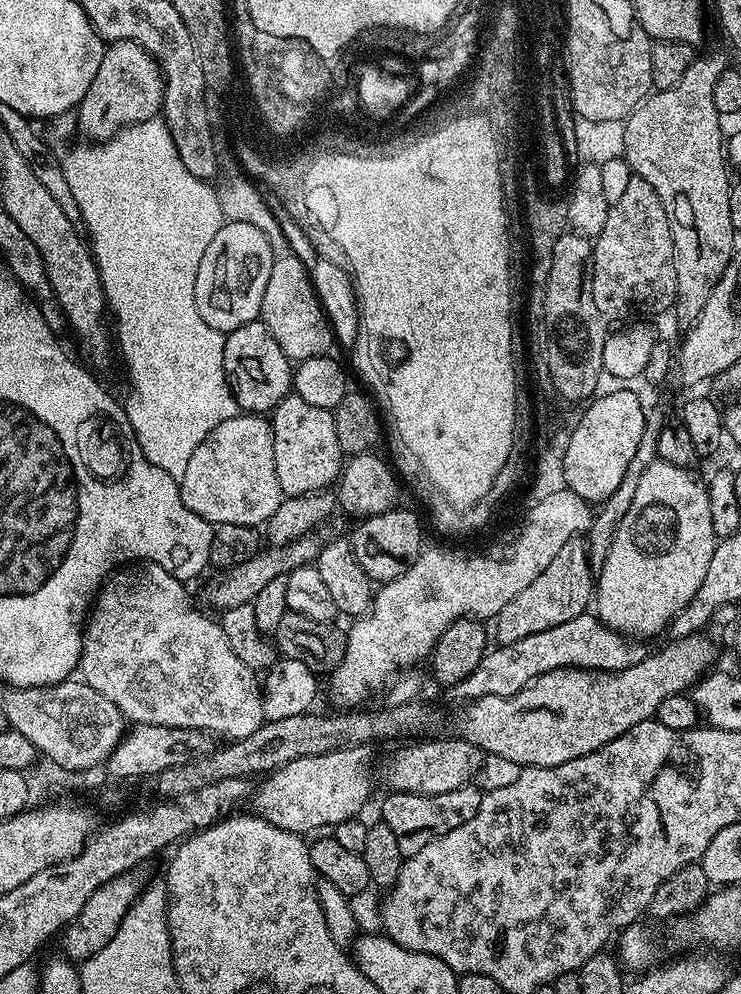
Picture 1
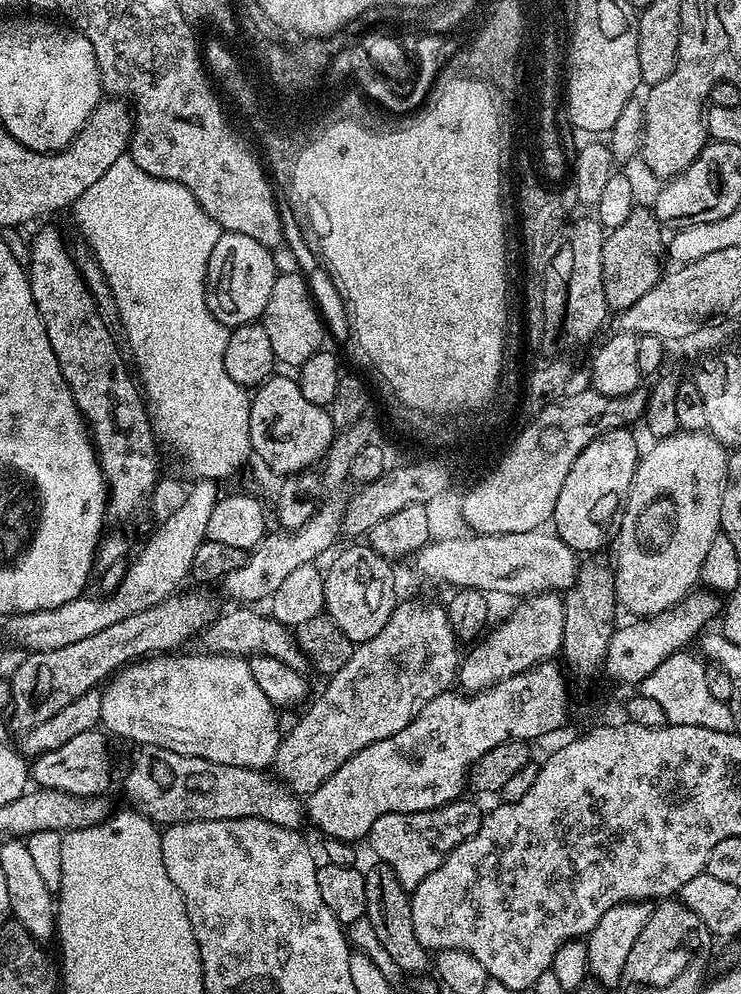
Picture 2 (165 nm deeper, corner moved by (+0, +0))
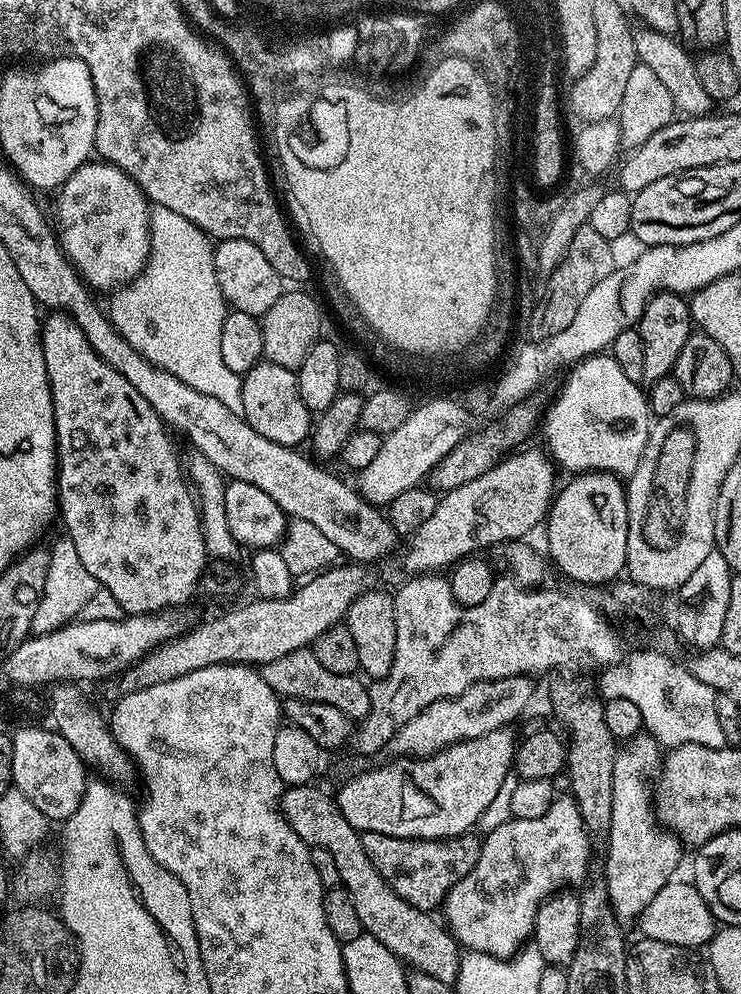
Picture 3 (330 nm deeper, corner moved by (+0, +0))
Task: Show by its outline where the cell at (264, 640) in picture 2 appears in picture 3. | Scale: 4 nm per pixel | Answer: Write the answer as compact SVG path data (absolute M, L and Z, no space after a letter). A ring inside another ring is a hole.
M311 647L298 648L288 654L282 654L280 658L259 665L258 671L277 696L338 706L338 710L342 710L342 714L346 714L353 722L362 720L372 705L368 693L369 685L359 675L334 674L334 670L326 670L326 666L322 666L318 658L314 658Z

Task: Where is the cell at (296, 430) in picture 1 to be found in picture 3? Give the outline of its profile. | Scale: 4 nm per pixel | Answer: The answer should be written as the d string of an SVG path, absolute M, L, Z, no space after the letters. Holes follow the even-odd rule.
M266 359L254 365L242 377L242 415L247 424L254 426L254 430L262 434L262 438L270 438L270 442L278 442L287 448L296 448L303 440L305 443L309 439L314 423L314 413L306 406L306 402L302 402L295 371L286 366L274 366Z

